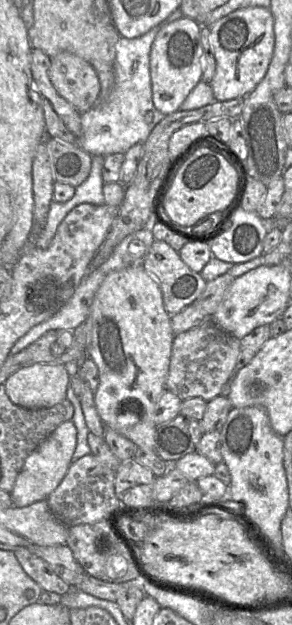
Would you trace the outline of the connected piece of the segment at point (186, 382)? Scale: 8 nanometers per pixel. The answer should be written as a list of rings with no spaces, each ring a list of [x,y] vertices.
[[[210,318],[199,326],[175,335],[166,388],[182,401],[202,398],[206,402],[222,394],[241,351],[239,340],[218,327]]]

